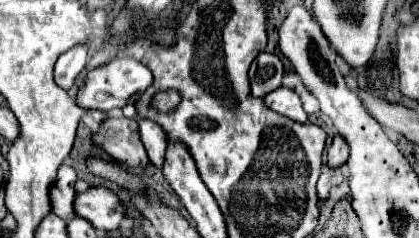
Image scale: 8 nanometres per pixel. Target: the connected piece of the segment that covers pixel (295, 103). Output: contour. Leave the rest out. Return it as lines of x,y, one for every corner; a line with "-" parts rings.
279,87
279,89
271,91
265,97
265,103
269,109
273,109
273,111
277,111
277,113
293,119
293,121
299,121
299,123
307,121
307,113
303,111
301,97
289,87

